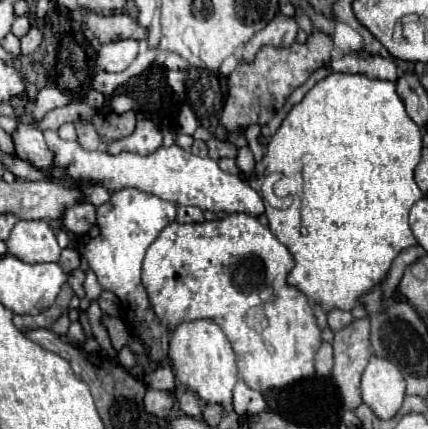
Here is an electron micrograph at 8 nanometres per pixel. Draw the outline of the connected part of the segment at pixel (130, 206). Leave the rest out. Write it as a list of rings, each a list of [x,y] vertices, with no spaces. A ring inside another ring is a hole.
[[[140,189],[116,191],[110,197],[110,201],[96,207],[96,213],[98,213],[96,223],[100,227],[100,235],[96,239],[92,239],[84,247],[84,253],[82,253],[84,259],[88,261],[90,269],[98,275],[100,287],[106,291],[112,291],[120,299],[120,303],[124,305],[122,307],[124,317],[130,323],[128,327],[142,341],[146,341],[150,345],[150,359],[154,359],[154,361],[162,361],[166,357],[170,333],[162,325],[158,315],[154,315],[154,309],[150,307],[150,299],[146,295],[146,289],[142,287],[142,259],[144,259],[150,243],[154,243],[154,239],[158,239],[158,235],[162,233],[162,227],[168,227],[170,223],[174,223],[176,209],[178,209],[176,203],[164,201],[156,195],[140,191]]]

